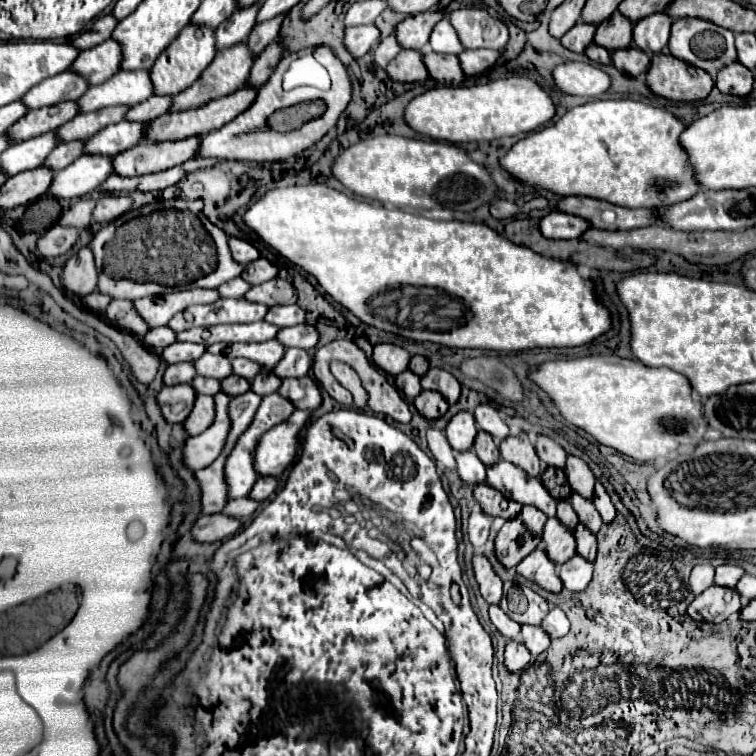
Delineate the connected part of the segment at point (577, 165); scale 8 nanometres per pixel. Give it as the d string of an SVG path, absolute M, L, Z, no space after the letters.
M590 101L570 109L554 125L520 139L500 163L520 181L540 185L558 195L588 195L622 207L672 207L702 191L690 163L690 155L680 145L680 135L684 129L686 125L676 115L642 101Z

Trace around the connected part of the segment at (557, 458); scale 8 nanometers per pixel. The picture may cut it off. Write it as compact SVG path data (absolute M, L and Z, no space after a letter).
M538 435L536 453L544 465L564 467L564 463L566 463L566 451L554 439L550 439L546 435Z

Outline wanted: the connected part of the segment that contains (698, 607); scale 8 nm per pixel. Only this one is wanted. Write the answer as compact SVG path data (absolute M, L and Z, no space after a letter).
M712 585L704 593L700 593L690 605L688 613L696 621L710 621L710 623L722 623L732 613L740 611L740 595L732 587L720 587Z

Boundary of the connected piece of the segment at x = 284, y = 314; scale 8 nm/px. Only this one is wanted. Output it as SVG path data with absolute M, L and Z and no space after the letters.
M274 305L268 309L266 317L268 323L278 323L278 327L290 327L306 321L306 313L298 305Z

